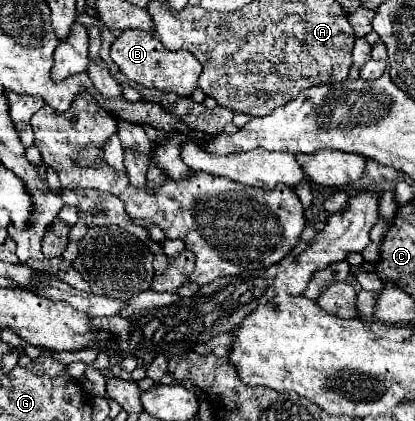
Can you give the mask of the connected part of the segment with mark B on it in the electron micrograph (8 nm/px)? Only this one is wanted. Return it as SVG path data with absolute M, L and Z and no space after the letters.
M125 30L111 46L111 58L119 66L119 70L137 84L143 84L147 88L157 88L163 92L175 92L179 96L191 96L197 88L197 78L201 74L201 62L189 52L179 50L171 52L163 48L159 38L155 34L145 34L143 30Z

